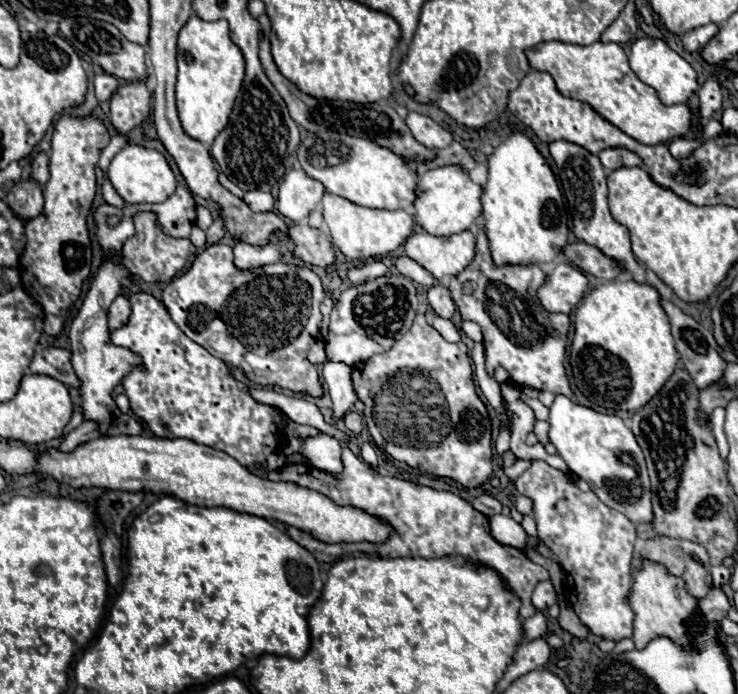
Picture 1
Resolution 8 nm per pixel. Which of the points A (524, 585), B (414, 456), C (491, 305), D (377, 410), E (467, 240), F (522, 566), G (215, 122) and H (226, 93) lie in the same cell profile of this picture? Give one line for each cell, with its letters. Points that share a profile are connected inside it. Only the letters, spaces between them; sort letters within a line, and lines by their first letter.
A F
B D
C
E
G H

